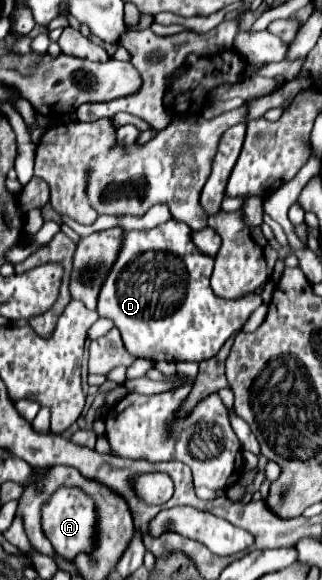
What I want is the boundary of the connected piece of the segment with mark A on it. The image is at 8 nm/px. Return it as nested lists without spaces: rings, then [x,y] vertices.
[[[61,486],[41,506],[41,530],[53,550],[65,560],[75,560],[79,554],[93,554],[97,546],[97,508],[91,496],[79,488]]]

